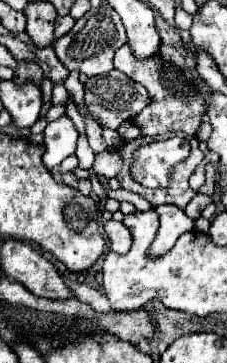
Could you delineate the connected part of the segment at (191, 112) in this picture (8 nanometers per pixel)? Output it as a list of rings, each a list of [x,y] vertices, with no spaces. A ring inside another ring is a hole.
[[[122,45],[114,57],[114,67],[122,73],[126,73],[130,79],[134,79],[136,83],[144,85],[152,103],[142,109],[142,113],[138,113],[138,117],[134,117],[134,125],[142,131],[142,135],[164,135],[168,131],[182,131],[186,135],[196,135],[200,123],[202,123],[202,115],[206,113],[206,105],[204,105],[204,97],[198,93],[198,89],[192,85],[188,85],[188,79],[184,75],[184,71],[176,69],[172,63],[164,61],[160,55],[158,57],[150,57],[150,61],[138,61],[134,57],[134,53],[130,53],[128,45]]]

